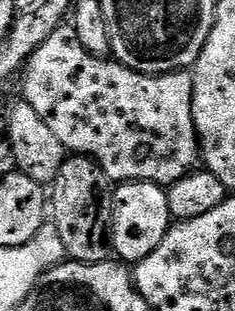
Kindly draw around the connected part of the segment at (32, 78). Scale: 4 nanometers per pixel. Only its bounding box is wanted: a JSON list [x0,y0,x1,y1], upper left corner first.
[21,23,200,187]

